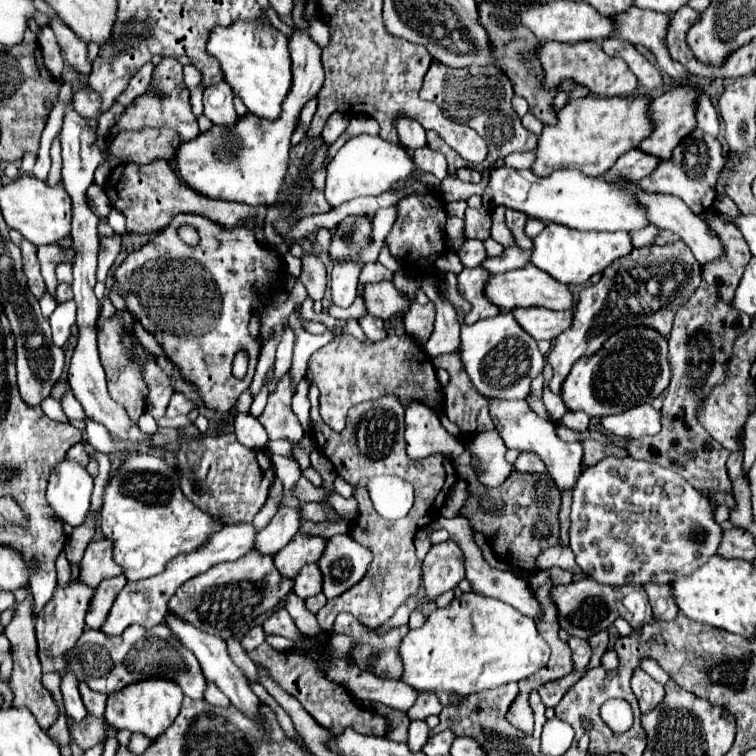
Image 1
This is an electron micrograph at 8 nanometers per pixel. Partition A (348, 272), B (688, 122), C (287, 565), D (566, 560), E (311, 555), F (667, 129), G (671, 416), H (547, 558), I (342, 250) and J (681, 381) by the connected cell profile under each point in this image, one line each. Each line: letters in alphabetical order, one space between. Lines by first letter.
A
B F
C E
D H
G J
I

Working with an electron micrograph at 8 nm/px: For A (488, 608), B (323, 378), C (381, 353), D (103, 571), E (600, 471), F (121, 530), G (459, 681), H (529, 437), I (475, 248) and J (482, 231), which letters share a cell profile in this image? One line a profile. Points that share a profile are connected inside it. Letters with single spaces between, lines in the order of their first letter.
A G
B C
D
E
F
H
I
J

